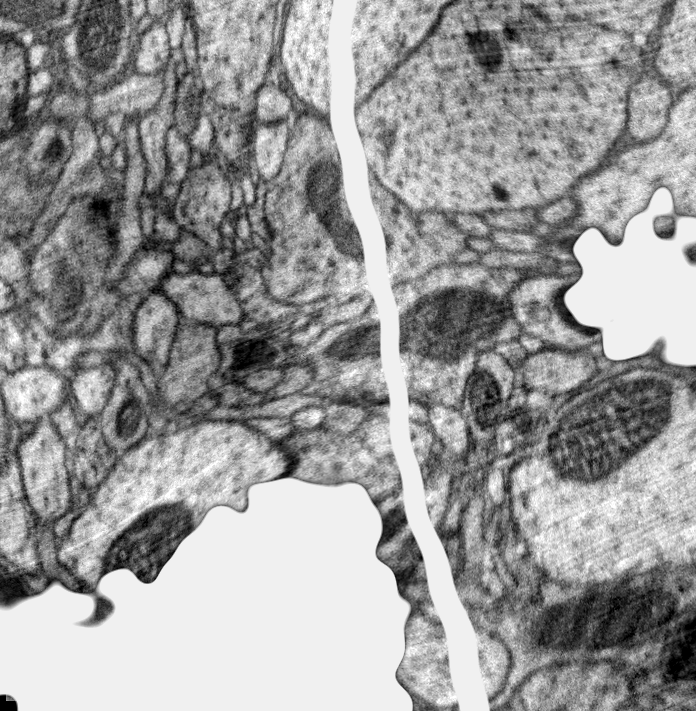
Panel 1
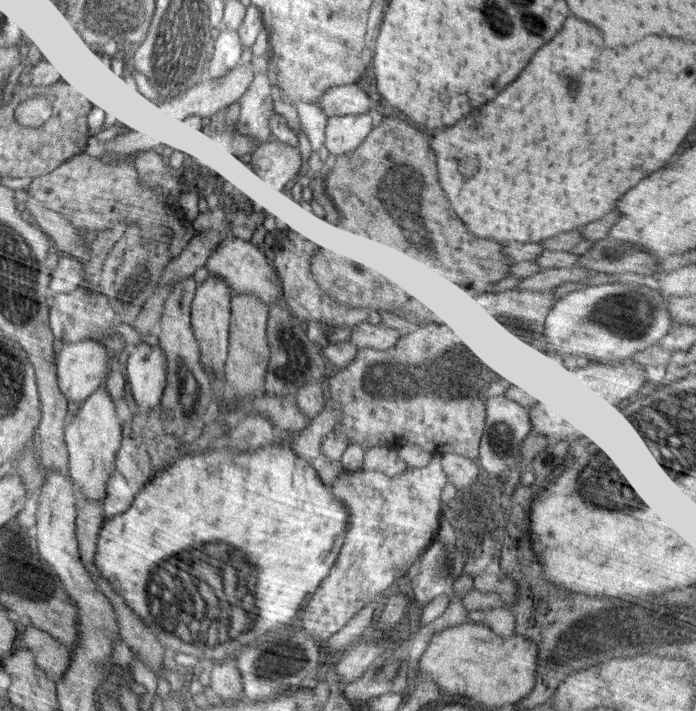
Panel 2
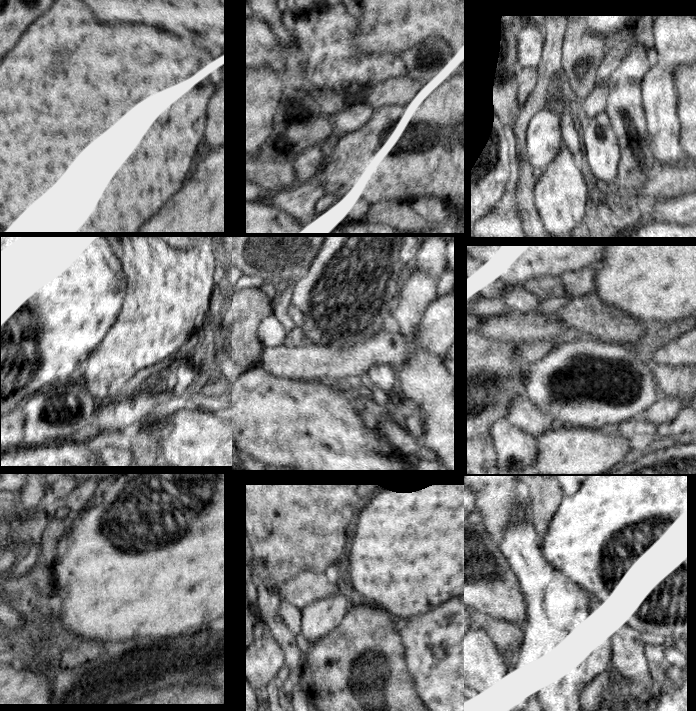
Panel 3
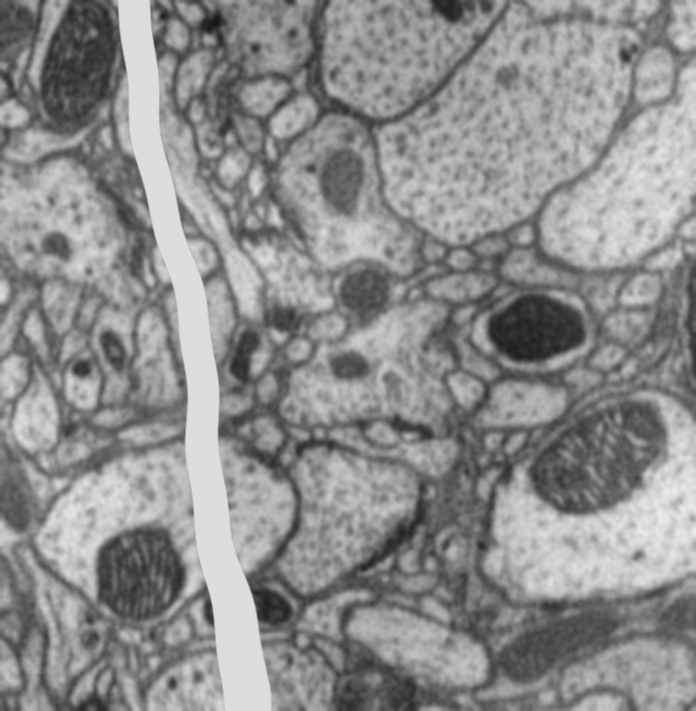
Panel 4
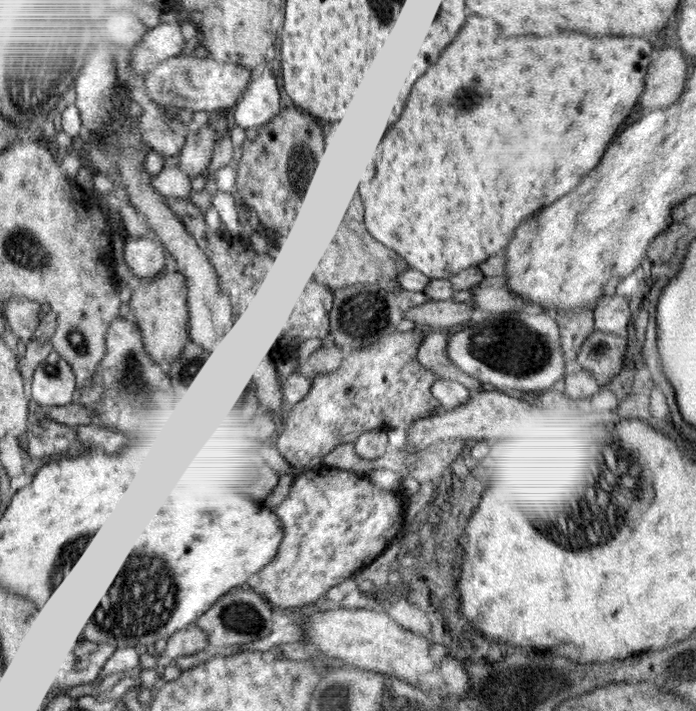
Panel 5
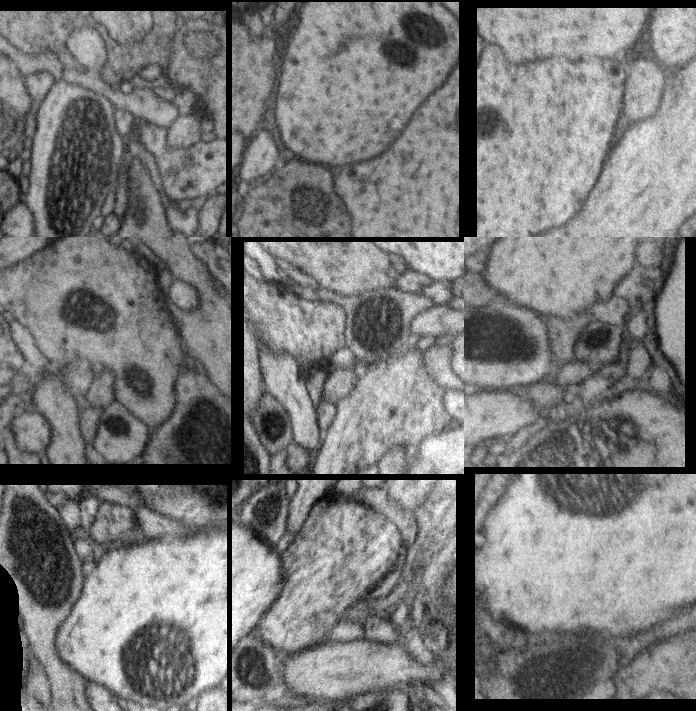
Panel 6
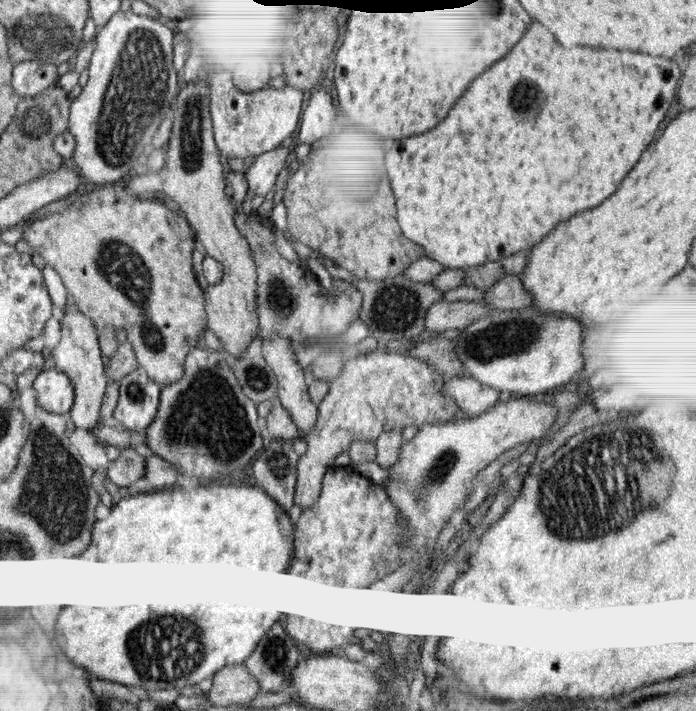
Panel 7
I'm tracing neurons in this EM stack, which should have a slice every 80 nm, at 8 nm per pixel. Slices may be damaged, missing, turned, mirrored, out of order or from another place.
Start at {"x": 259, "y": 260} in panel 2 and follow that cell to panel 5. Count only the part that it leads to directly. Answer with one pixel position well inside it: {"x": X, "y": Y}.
{"x": 146, "y": 259}

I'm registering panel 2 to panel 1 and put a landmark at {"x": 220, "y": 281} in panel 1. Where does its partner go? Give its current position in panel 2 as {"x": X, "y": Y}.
{"x": 266, "y": 254}

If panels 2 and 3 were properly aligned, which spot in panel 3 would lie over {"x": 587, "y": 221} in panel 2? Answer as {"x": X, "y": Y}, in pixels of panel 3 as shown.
{"x": 580, "y": 265}

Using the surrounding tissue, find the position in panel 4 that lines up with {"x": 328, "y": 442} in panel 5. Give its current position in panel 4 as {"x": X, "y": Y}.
{"x": 331, "y": 415}

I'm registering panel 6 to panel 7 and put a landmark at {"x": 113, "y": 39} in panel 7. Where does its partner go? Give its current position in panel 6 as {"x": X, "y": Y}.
{"x": 56, "y": 117}

